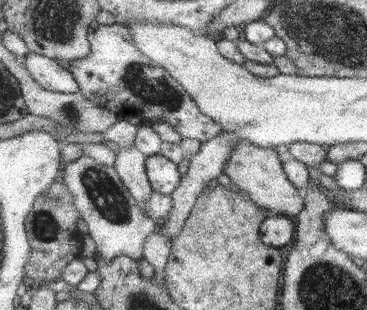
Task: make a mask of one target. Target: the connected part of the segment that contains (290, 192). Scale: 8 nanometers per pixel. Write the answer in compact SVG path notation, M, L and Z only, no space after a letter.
M241 139L235 146L228 166L224 169L226 174L251 200L261 208L269 210L270 216L284 214L285 216L297 216L305 208L306 201L295 185L289 181L284 170L284 164L279 160L279 154L275 148L263 148L249 140Z

